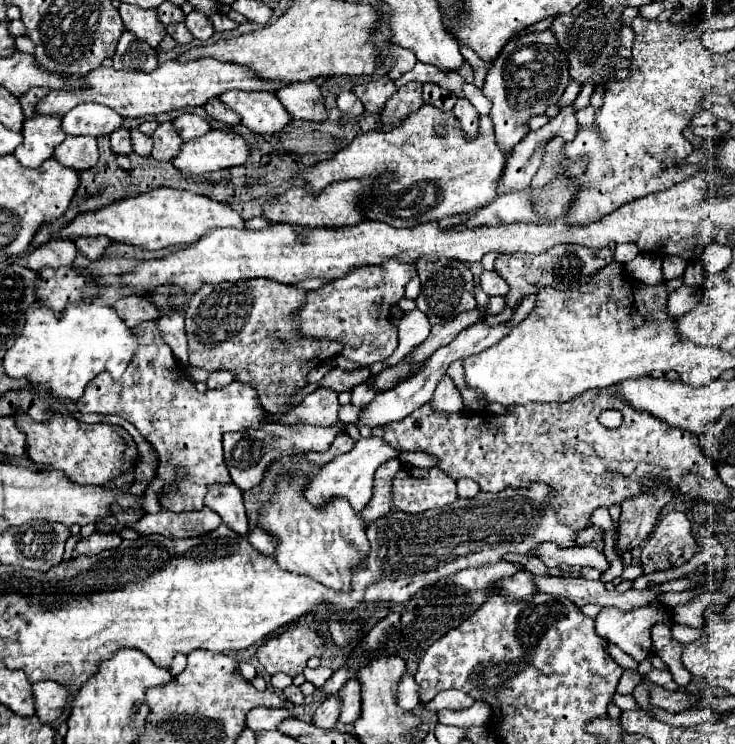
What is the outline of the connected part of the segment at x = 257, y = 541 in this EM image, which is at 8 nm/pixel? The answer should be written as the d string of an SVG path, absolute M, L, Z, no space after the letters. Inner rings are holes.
M253 528L253 530L249 532L247 540L249 540L249 544L251 544L255 550L259 550L259 552L263 552L263 554L267 554L267 556L273 556L273 538L271 538L265 530Z

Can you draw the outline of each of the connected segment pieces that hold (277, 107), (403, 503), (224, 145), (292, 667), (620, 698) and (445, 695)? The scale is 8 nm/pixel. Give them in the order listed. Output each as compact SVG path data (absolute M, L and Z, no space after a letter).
M227 90L219 94L219 100L239 114L241 124L245 124L255 134L279 132L291 116L283 108L283 104L275 98L275 94L259 90L259 92L245 92L245 90Z
M401 468L397 472L397 476L393 478L393 502L397 510L403 512L411 512L417 514L421 510L429 510L429 508L441 508L445 504L451 504L457 500L457 488L455 488L455 480L451 476L447 476L443 470L439 468L419 469L419 468Z
M209 130L201 138L183 142L179 154L171 162L185 174L207 174L239 166L247 156L249 148L241 136L223 130Z
M291 628L279 636L269 638L259 650L257 658L267 668L269 674L289 674L297 676L303 672L311 656L323 654L323 642L315 630Z
M615 694L615 696L613 696L613 702L615 702L615 706L619 706L622 711L635 710L638 707L635 698L633 698L633 694Z
M445 690L439 696L435 696L429 704L425 704L425 708L433 710L433 712L439 712L443 708L465 710L465 708L471 708L473 704L475 704L475 698L471 698L469 694L463 694L459 690Z

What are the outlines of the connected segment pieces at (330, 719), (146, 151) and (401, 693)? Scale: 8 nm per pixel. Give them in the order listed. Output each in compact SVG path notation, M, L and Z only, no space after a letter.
M331 694L319 706L319 710L313 714L313 724L319 724L323 728L331 728L337 724L339 712L341 712L341 698L337 694Z
M137 128L131 130L131 142L133 142L133 152L137 156L149 156L151 154L151 138L141 134Z
M405 672L397 688L397 704L403 710L413 710L419 704L419 688L413 682L413 674Z

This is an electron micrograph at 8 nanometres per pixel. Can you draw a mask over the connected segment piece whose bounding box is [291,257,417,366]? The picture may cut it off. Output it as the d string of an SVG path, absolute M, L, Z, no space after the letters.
M395 257L388 259L381 266L355 266L345 278L331 280L317 290L309 290L305 296L305 304L295 314L291 314L291 320L299 328L301 336L335 340L343 346L343 350L339 352L343 358L347 358L359 366L361 364L371 366L379 360L389 358L393 354L393 350L397 348L397 326L389 322L389 310L405 296L405 284L415 274L417 274L415 262L401 262Z

